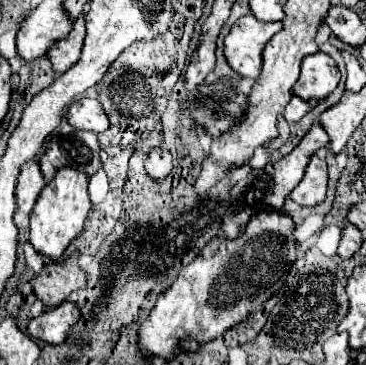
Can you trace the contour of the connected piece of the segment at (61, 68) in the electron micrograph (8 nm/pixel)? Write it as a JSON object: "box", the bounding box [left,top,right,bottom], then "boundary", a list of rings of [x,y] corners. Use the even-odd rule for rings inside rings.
{"box":[48,16,86,74],"boundary":[[[80,16],[74,22],[72,32],[48,50],[48,58],[50,58],[56,74],[64,74],[70,66],[74,66],[78,62],[82,46],[84,46],[84,36],[86,36],[86,16]]]}

